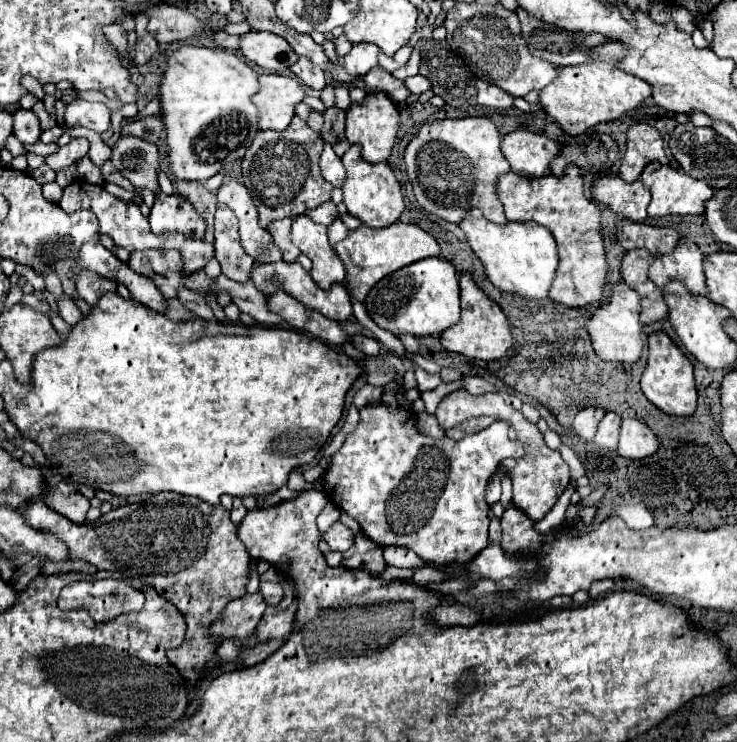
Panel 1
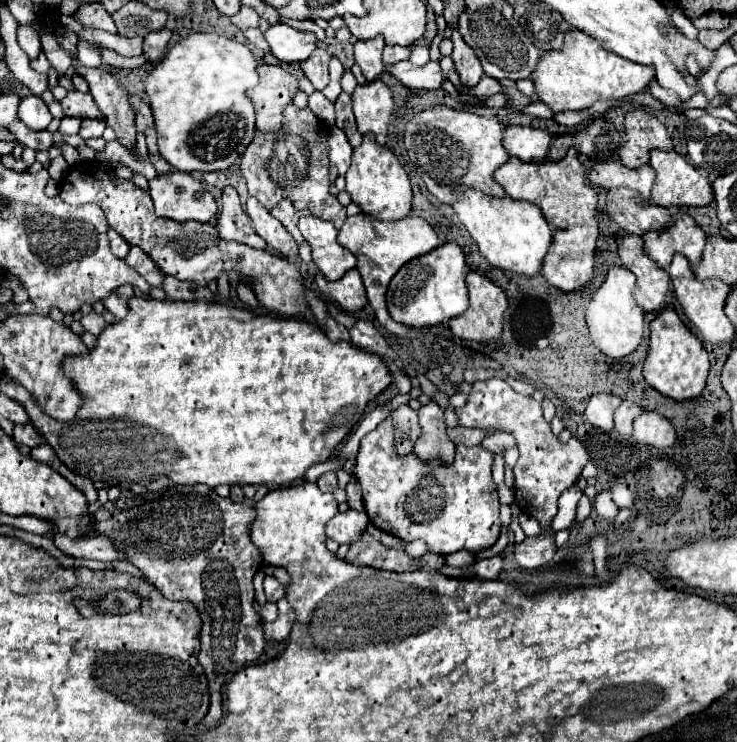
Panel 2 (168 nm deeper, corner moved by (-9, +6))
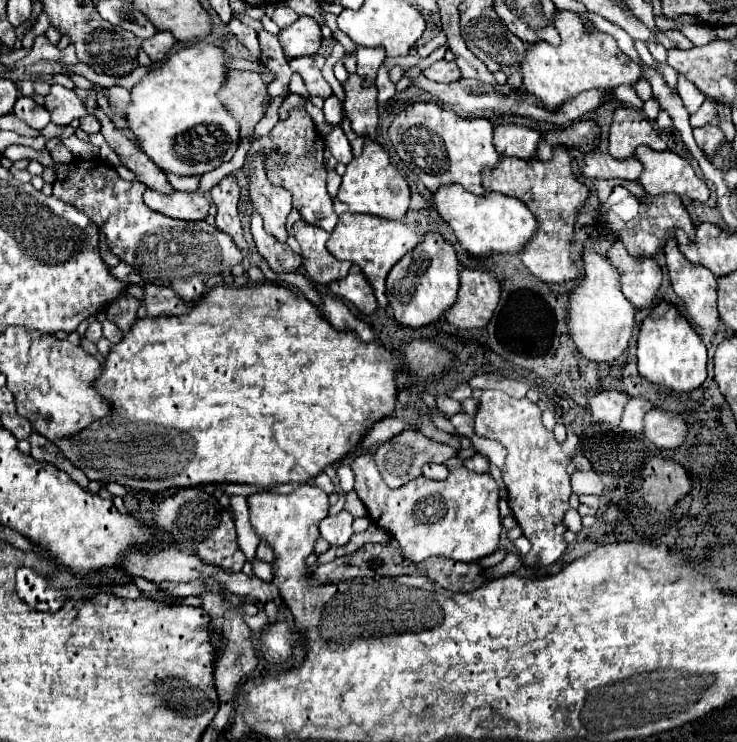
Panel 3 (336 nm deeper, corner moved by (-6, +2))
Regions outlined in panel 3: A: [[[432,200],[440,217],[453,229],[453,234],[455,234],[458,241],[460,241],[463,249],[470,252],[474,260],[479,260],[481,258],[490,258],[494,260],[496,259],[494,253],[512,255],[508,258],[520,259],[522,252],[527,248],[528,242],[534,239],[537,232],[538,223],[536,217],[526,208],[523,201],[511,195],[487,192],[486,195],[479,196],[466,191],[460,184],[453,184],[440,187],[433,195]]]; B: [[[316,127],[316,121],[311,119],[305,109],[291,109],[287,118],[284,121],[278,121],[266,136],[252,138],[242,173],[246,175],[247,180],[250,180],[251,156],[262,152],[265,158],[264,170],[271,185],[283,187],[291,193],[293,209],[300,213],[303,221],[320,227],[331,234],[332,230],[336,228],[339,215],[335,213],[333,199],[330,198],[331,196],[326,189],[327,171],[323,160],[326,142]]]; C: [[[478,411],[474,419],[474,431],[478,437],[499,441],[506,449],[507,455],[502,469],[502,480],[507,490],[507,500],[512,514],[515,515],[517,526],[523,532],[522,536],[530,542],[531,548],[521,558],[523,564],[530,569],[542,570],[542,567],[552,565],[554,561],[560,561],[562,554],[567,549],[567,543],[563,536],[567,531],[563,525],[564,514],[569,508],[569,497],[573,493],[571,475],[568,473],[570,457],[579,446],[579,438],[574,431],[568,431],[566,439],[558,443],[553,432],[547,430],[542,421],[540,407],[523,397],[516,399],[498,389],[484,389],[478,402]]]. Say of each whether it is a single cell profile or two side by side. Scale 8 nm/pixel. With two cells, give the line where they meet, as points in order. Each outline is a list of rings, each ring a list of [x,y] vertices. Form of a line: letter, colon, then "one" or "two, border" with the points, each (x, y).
A: one
B: one
C: one

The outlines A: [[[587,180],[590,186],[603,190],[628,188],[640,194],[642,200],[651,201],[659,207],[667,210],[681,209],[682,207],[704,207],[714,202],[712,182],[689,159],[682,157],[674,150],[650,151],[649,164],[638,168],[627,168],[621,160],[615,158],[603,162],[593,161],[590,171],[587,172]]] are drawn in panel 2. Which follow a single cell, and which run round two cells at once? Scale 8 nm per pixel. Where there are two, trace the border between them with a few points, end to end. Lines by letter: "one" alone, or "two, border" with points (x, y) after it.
A: two, border (650, 164), (655, 173), (651, 187), (651, 200)

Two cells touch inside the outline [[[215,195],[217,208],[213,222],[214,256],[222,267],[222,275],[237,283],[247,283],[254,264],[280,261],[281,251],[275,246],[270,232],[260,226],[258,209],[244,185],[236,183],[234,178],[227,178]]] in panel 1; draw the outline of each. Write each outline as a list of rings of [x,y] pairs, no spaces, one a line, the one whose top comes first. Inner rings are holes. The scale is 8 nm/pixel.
[[[227,178],[215,195],[217,206],[226,206],[235,213],[242,248],[252,259],[259,264],[275,263],[282,259],[272,235],[260,226],[258,209],[244,185],[236,183],[234,178]]]
[[[217,206],[213,230],[214,256],[222,267],[221,274],[231,281],[247,283],[253,265],[258,263],[242,248],[235,213],[226,206]]]

